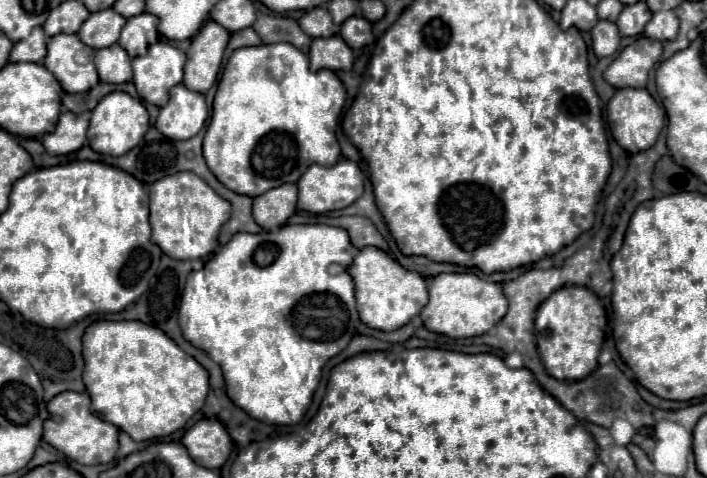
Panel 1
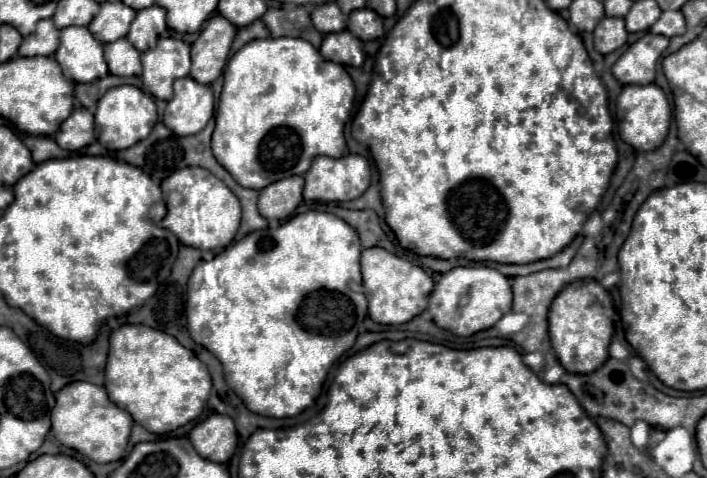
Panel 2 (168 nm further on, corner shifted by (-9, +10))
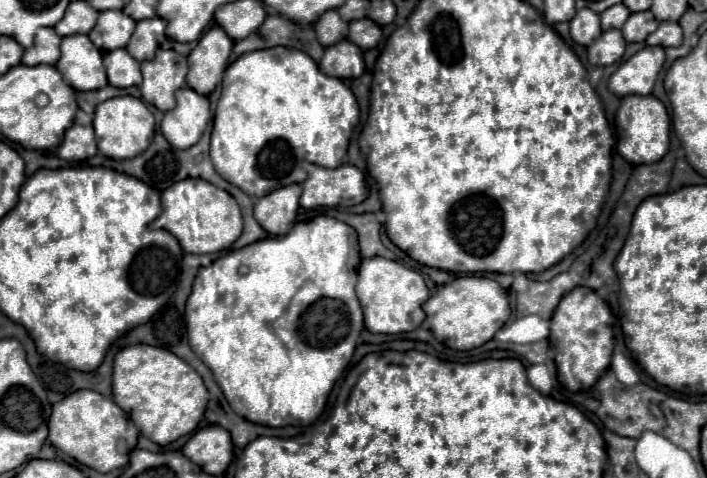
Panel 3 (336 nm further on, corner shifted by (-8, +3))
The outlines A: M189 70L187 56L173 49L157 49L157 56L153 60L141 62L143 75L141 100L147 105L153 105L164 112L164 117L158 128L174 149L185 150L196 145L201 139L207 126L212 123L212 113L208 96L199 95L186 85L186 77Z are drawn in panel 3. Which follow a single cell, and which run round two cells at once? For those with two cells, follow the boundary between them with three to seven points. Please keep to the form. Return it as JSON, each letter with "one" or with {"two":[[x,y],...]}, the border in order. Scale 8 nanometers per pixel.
{"A":{"two":[[186,85],[176,92],[173,107],[164,112]]}}

